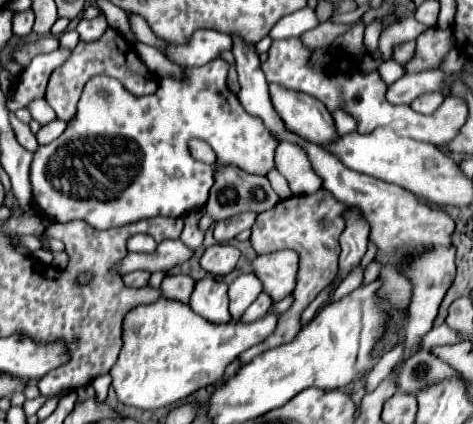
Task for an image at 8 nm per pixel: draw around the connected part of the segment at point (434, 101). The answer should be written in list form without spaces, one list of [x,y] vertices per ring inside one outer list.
[[[424,94],[424,96],[416,98],[416,102],[412,102],[410,108],[420,114],[432,114],[442,104],[442,100],[444,100],[442,94]]]

